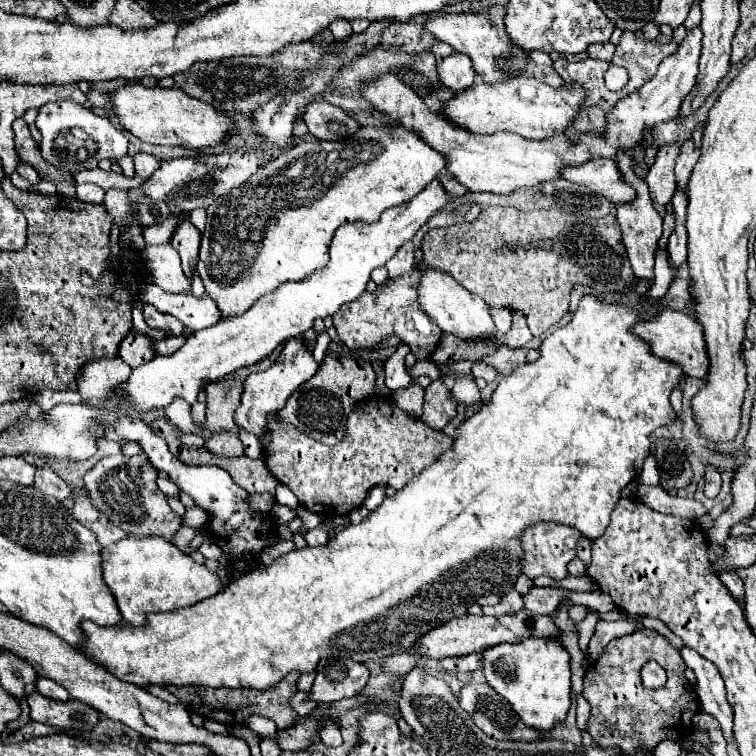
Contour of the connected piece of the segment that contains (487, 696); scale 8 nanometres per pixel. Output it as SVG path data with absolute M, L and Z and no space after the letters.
M487 683L465 685L461 689L459 703L471 715L473 723L477 723L477 727L481 727L481 731L485 731L485 735L493 739L535 741L543 735L539 731L533 731L531 727L525 727L525 723L517 719L517 713L509 707L509 703Z

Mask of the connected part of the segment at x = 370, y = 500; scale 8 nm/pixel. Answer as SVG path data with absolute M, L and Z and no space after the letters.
M386 486L373 487L369 491L363 505L365 505L365 507L367 507L369 511L374 511L386 498L385 489L386 489Z

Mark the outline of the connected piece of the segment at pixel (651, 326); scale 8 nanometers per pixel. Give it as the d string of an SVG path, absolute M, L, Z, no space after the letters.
M663 309L659 313L659 317L655 317L653 321L645 321L645 323L637 323L633 327L633 333L641 339L645 339L655 355L661 355L663 359L669 359L673 363L679 363L685 371L685 375L691 377L707 377L709 375L709 353L705 347L705 333L699 321L695 321L695 317L691 317L685 311L675 311L675 309Z

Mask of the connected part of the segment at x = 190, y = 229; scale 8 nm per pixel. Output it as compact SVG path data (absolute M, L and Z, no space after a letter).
M183 219L171 237L171 245L179 253L181 267L185 271L185 277L189 277L189 281L193 281L193 271L199 259L199 239L201 233L189 219Z

